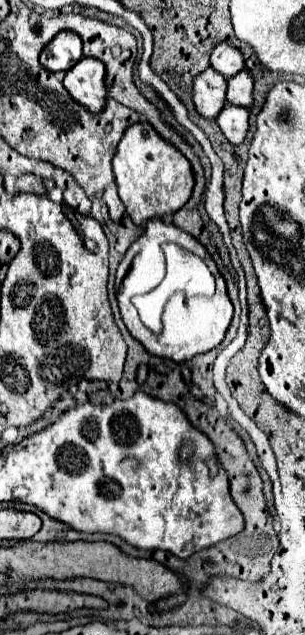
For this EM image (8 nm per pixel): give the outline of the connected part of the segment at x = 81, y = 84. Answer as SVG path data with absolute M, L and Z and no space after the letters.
M82 57L72 69L66 71L64 87L68 93L92 113L100 113L106 103L104 63L94 57Z

